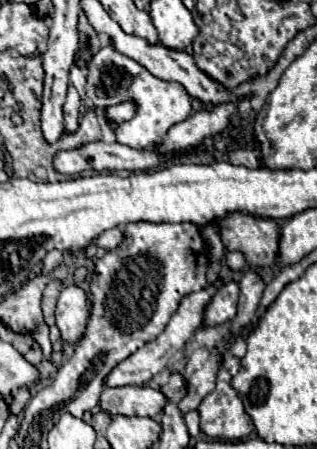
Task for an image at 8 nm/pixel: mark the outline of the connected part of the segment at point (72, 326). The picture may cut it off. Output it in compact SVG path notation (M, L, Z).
M80 285L64 287L56 305L56 325L60 327L62 339L68 343L78 343L86 331L88 315L86 291Z

